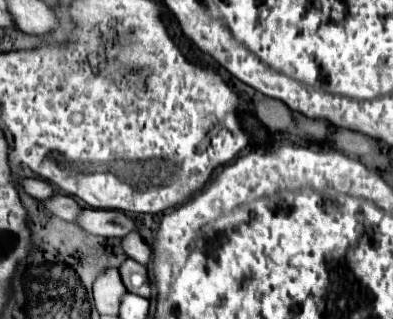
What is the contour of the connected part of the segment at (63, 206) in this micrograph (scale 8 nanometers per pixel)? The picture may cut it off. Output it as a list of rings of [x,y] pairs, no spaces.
[[[55,195],[53,199],[45,201],[45,207],[53,215],[57,215],[57,217],[61,217],[65,221],[77,221],[77,217],[81,213],[79,203],[73,197],[69,197],[69,195]]]

